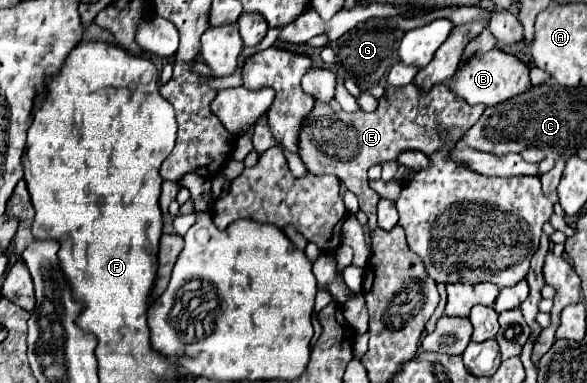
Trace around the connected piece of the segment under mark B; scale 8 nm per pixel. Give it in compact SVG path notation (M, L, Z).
M493 48L485 56L469 58L469 62L455 74L455 78L451 80L449 86L457 96L467 100L469 104L495 106L495 104L501 104L507 98L515 98L515 94L523 94L523 90L531 88L529 64L513 54L507 54L499 48Z

